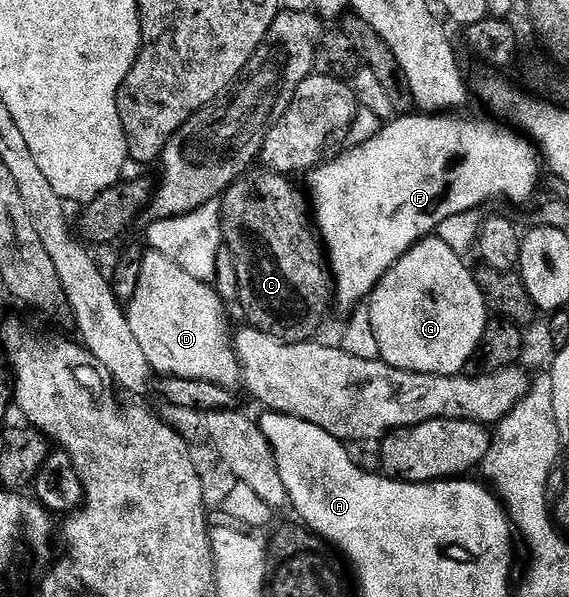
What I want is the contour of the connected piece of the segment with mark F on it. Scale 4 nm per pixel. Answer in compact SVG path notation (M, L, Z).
M401 114L388 121L382 127L371 142L363 142L363 146L355 146L342 151L333 157L332 160L318 164L312 172L308 173L309 192L311 197L311 212L315 217L315 227L320 235L322 245L327 253L327 267L333 277L333 287L335 289L336 307L352 310L362 303L366 298L372 296L373 289L386 276L395 262L403 258L412 250L420 240L432 237L437 228L447 218L455 214L472 212L480 209L480 204L485 204L488 200L493 200L496 196L502 196L505 200L510 200L513 204L525 204L537 192L537 183L541 180L541 168L543 172L543 160L538 149L524 135L518 134L512 127L504 128L496 119L493 120L472 120L465 114Z

